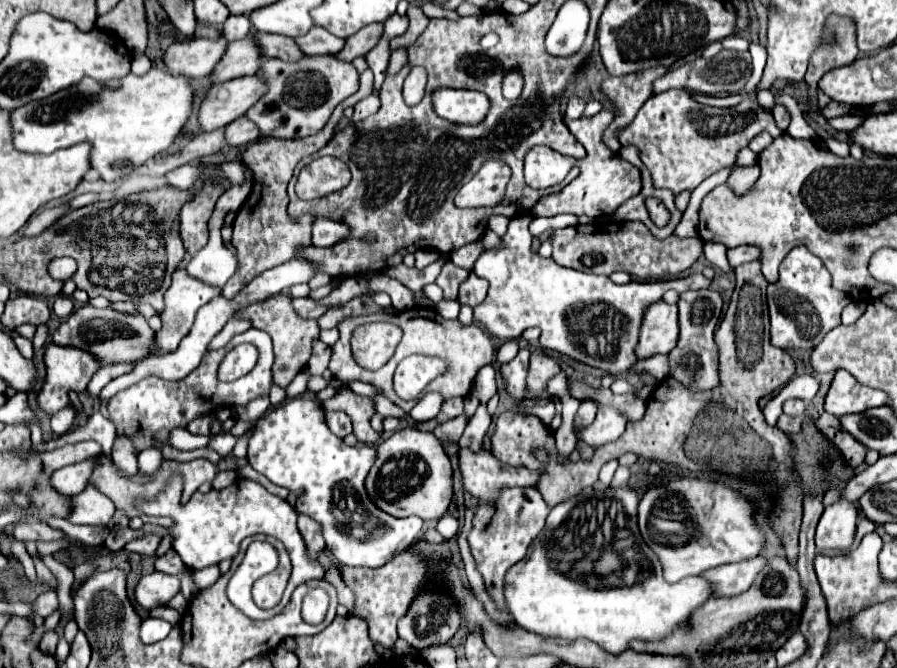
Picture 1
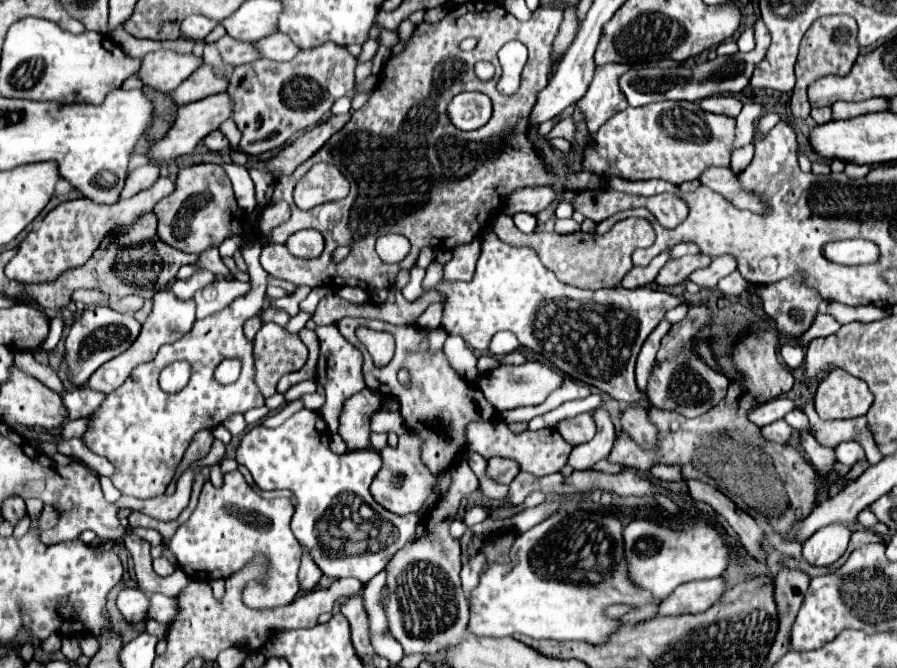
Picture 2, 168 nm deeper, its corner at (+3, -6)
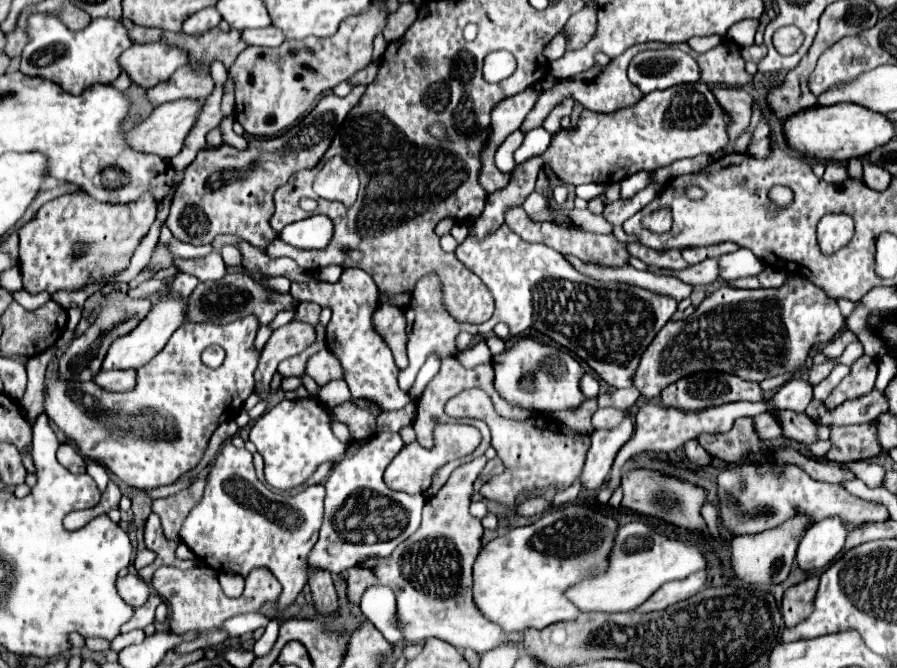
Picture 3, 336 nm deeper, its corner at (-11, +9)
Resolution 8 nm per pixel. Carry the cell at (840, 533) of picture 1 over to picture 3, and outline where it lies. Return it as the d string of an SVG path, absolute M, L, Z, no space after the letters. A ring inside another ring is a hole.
M830 516L812 524L812 528L808 528L800 540L796 562L804 570L820 570L828 566L844 548L846 536L848 524L838 516Z

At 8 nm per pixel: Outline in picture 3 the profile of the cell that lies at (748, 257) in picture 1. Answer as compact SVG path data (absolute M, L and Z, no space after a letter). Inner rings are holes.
M710 258L710 260L704 260L696 266L690 266L682 272L666 272L666 270L660 270L656 266L650 266L648 268L650 272L656 272L656 274L672 274L676 278L682 278L684 282L688 284L712 284L720 278L720 272L718 272L718 260L716 258Z

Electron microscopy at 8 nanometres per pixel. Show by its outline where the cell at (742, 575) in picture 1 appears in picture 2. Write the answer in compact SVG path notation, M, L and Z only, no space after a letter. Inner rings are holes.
M722 577L690 581L682 587L676 587L666 599L662 599L658 615L682 615L682 613L702 613L712 607L722 593L726 591L726 583Z

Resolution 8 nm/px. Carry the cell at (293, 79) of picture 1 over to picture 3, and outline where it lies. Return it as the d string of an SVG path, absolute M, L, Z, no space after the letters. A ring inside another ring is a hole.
M372 6L372 12L346 18L330 38L308 36L304 40L286 40L280 48L248 46L230 66L236 82L234 120L252 136L272 138L296 124L314 110L318 98L336 84L350 80L358 70L372 62L372 40L382 32L388 12Z

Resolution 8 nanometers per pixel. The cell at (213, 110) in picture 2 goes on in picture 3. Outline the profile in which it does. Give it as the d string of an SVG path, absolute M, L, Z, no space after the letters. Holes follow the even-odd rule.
M180 98L174 102L166 102L162 106L158 106L144 122L140 122L132 132L126 134L128 144L134 150L140 152L148 152L148 154L156 154L160 158L174 158L176 154L180 154L186 136L190 134L190 130L194 128L202 108L204 108L206 100L190 100L190 98Z

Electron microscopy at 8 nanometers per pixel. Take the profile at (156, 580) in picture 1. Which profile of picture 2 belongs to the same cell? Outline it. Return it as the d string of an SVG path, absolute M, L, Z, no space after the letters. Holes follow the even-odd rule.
M126 587L118 593L116 605L120 609L120 613L126 617L128 623L136 625L140 621L146 619L146 611L150 607L150 601L146 597L146 593L138 587Z

